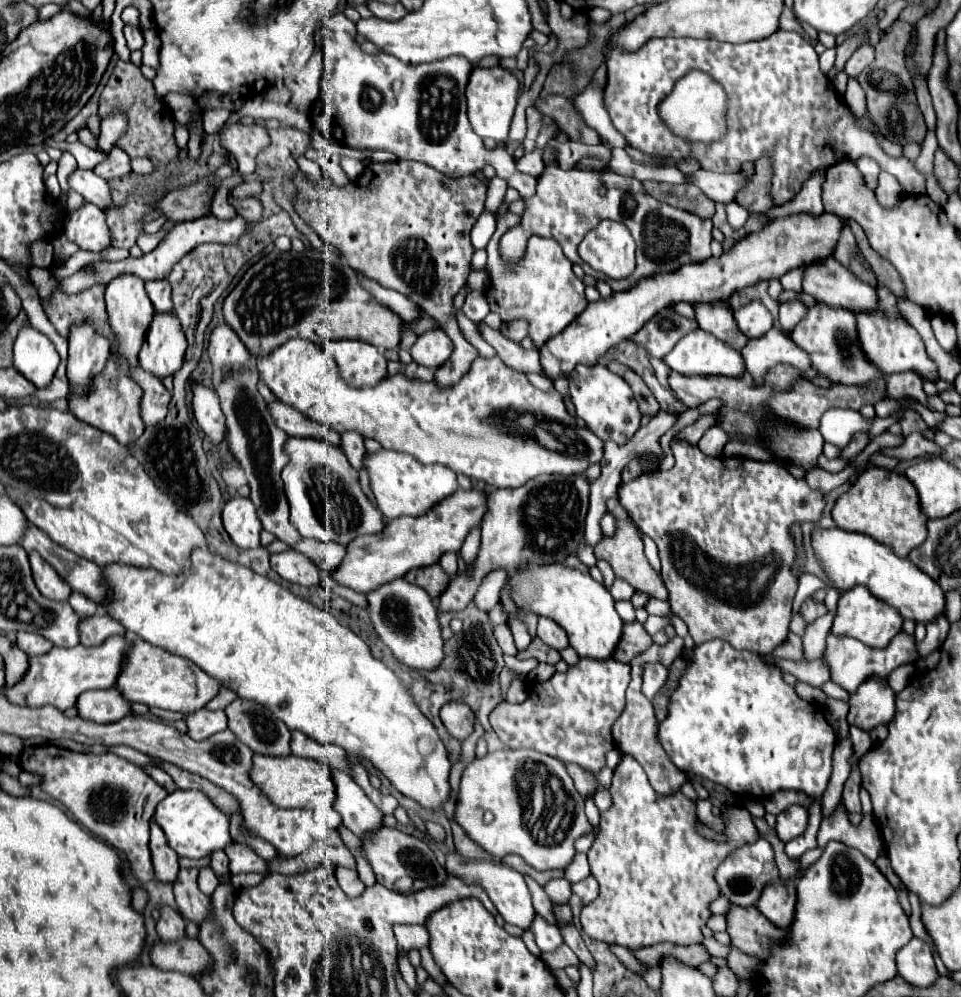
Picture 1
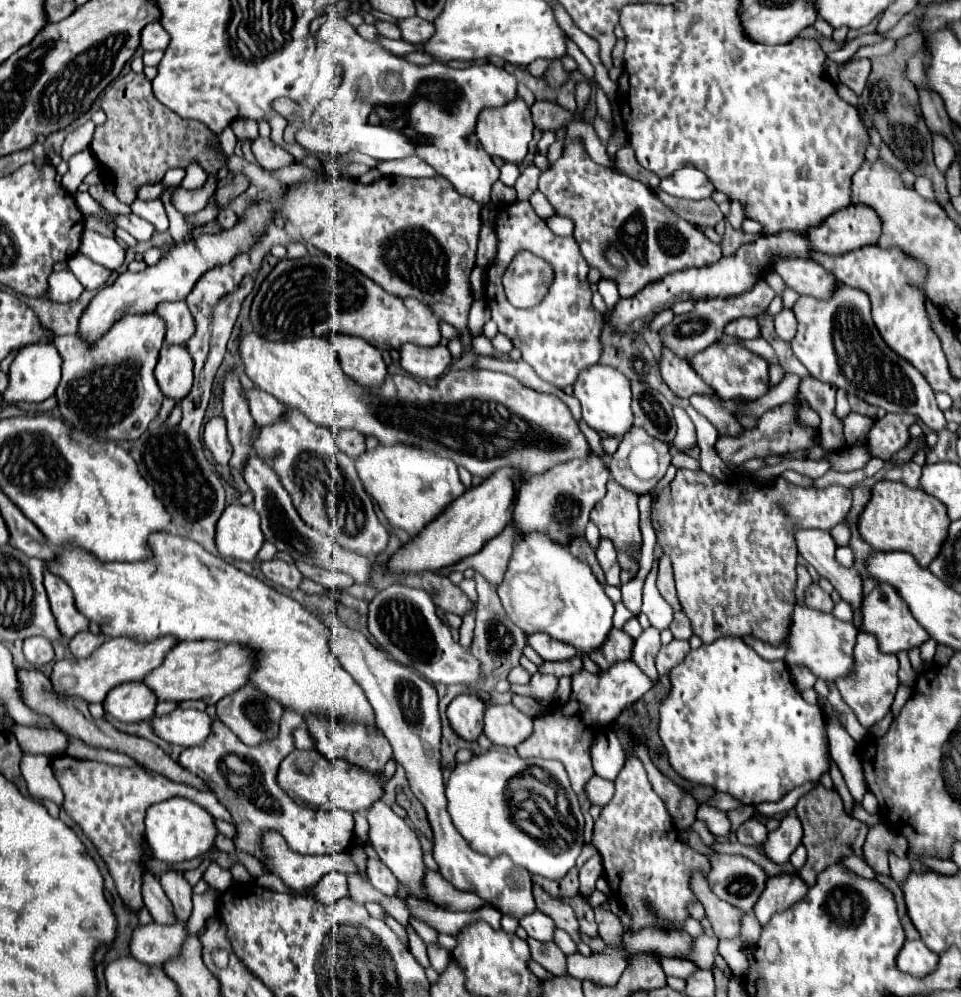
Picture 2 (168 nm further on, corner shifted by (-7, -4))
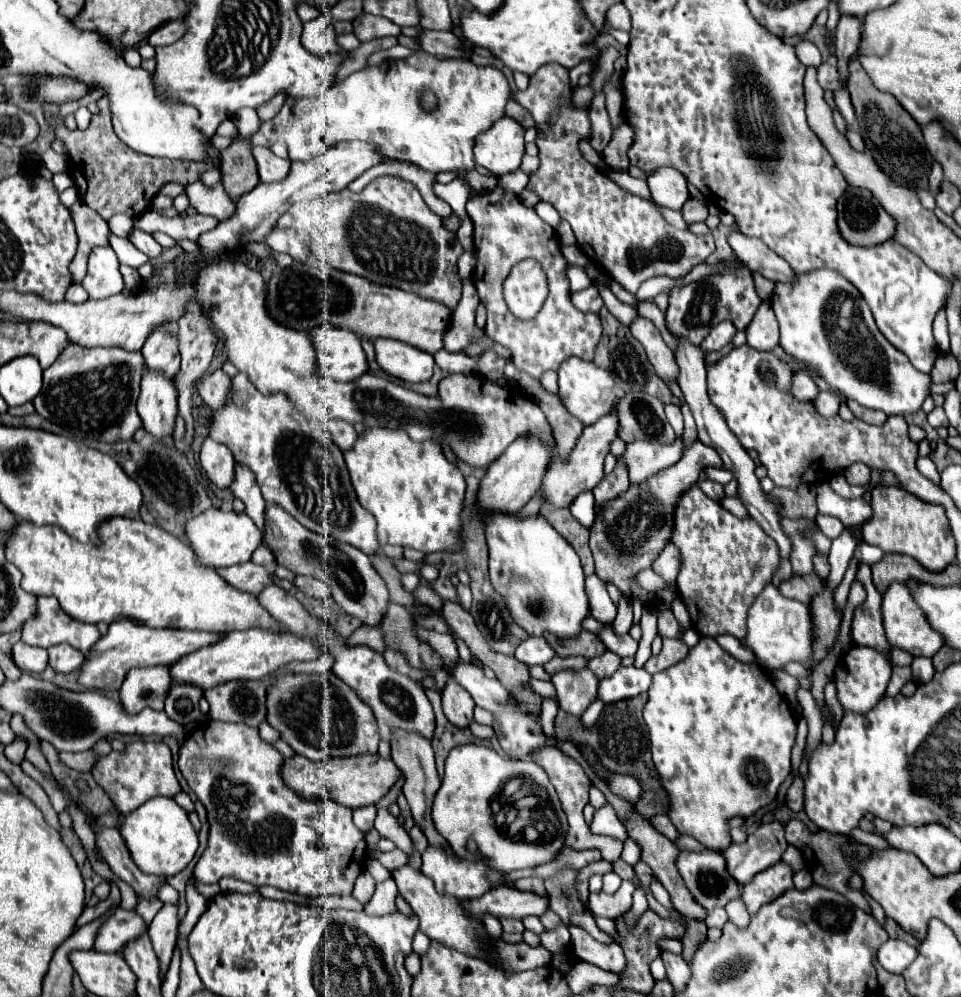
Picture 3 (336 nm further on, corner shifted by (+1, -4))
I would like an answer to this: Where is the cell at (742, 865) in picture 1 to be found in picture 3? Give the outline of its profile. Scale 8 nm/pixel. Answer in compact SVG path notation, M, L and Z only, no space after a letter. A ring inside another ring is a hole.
M682 850L676 858L676 868L706 912L716 906L726 906L732 898L740 896L740 886L726 870L726 862L718 852L688 852Z

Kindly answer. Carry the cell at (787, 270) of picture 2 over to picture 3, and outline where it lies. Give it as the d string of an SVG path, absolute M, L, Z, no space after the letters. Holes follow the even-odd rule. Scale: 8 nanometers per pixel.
M732 232L728 236L728 244L734 250L734 256L752 272L760 272L774 282L792 282L794 270L790 264L772 252L762 240L748 238L742 232Z

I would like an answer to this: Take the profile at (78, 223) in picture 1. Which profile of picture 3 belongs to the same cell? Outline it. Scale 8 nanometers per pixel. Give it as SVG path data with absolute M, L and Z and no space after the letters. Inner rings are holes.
M112 248L92 250L88 260L88 274L82 280L82 286L90 298L108 298L122 292L124 284L118 266L120 264Z

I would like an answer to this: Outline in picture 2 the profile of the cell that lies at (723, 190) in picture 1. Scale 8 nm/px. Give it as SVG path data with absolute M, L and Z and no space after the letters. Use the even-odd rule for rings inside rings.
M688 166L676 170L672 176L664 178L660 182L660 188L672 196L678 198L690 198L690 200L702 200L712 198L716 188L712 188L712 182L704 176L704 172Z

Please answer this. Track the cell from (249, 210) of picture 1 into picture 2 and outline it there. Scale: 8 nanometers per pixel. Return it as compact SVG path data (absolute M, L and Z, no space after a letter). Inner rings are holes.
M222 208L222 210L218 212L216 220L220 222L220 226L222 226L224 230L228 230L228 228L232 228L232 226L236 224L236 214L234 214L230 208Z

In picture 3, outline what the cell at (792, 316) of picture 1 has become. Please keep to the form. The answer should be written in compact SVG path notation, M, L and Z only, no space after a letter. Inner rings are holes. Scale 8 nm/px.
M762 302L754 320L746 328L746 344L760 352L770 352L778 346L778 324L768 302Z

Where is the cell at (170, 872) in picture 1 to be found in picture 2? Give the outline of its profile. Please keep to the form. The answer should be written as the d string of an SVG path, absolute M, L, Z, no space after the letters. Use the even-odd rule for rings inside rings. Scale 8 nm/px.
M168 870L168 872L162 872L158 880L174 906L178 922L188 920L192 912L192 886L184 878L184 874L180 870Z

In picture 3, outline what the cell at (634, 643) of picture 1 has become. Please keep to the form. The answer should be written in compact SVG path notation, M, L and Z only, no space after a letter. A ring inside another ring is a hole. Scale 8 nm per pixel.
M580 632L580 636L574 636L572 640L560 640L558 636L544 636L546 642L554 648L558 656L584 656L584 658L594 658L606 652L604 644L598 640L596 634L592 632Z

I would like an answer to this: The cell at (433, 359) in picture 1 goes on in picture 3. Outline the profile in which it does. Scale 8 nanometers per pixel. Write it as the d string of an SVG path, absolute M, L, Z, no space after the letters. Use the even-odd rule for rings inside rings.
M376 338L374 348L376 362L388 376L394 376L410 384L430 380L434 356L430 356L428 352L416 350L414 346L392 338Z

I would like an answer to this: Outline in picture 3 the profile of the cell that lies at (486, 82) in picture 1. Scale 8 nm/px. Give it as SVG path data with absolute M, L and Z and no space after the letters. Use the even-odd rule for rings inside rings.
M504 116L490 130L478 136L474 146L476 164L494 176L504 176L520 168L524 156L524 128Z

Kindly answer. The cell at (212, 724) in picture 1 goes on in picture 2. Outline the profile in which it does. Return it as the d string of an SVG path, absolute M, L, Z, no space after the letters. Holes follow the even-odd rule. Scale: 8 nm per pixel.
M176 708L174 712L162 718L154 716L152 726L154 726L154 732L170 744L196 746L210 736L212 722L214 720L206 712Z

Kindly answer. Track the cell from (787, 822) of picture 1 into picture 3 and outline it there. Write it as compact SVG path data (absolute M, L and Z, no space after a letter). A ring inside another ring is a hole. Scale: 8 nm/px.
M774 820L756 828L744 844L732 844L722 852L722 856L728 862L728 874L744 886L758 872L776 864L786 848L788 842L784 838L784 826Z

